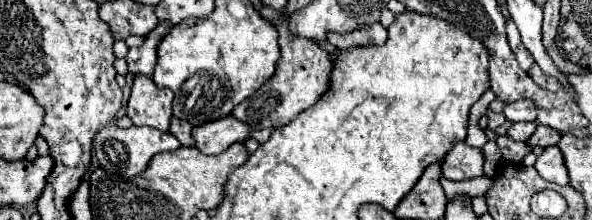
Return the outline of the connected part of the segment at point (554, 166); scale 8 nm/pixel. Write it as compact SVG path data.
M557 146L545 148L545 152L537 158L535 168L537 168L537 172L543 180L549 180L549 182L555 182L555 184L561 184L561 186L569 184L565 160L563 160L563 154Z

